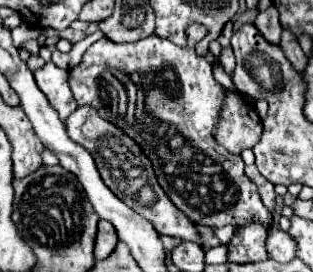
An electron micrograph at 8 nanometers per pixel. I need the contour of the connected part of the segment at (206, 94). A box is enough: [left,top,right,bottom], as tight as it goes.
[69,35,271,227]

